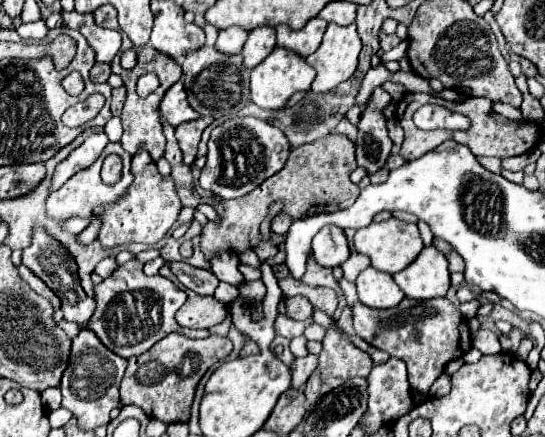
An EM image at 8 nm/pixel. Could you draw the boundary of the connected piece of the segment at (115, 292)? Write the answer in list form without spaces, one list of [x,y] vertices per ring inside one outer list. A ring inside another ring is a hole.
[[[133,257],[129,263],[121,265],[113,277],[107,277],[99,285],[95,285],[95,301],[97,309],[89,319],[87,327],[93,331],[99,341],[111,349],[113,353],[129,359],[133,355],[141,355],[149,351],[159,339],[169,333],[183,333],[193,339],[203,339],[209,335],[207,329],[187,329],[175,321],[177,309],[185,303],[187,295],[173,285],[169,279],[161,275],[145,275],[143,265]]]

